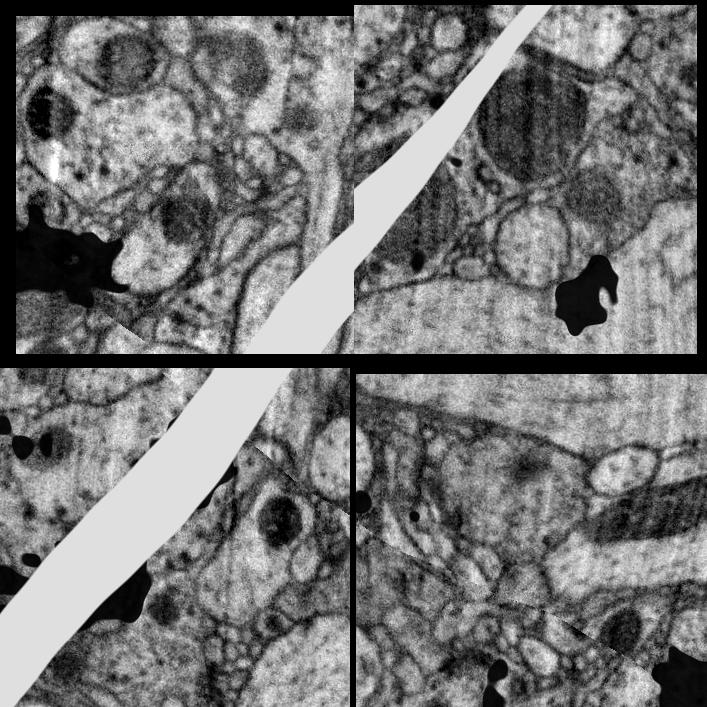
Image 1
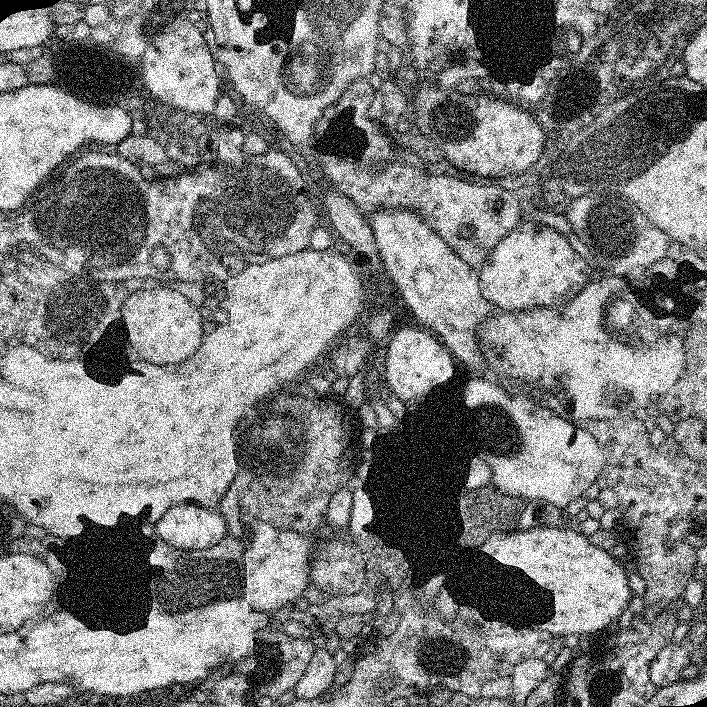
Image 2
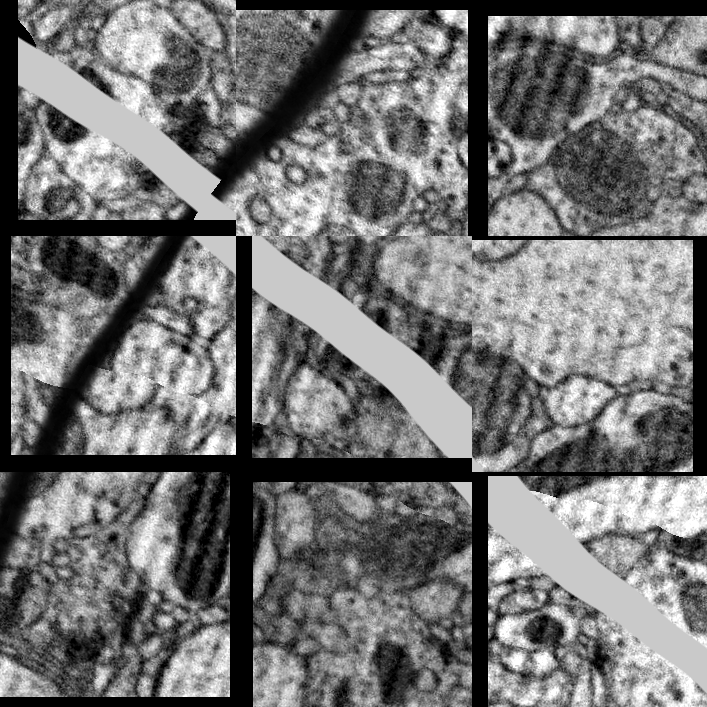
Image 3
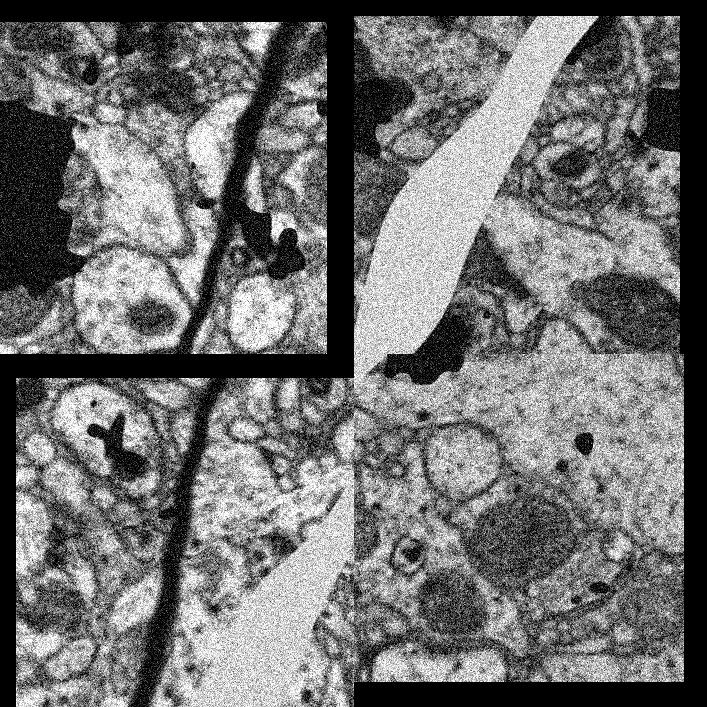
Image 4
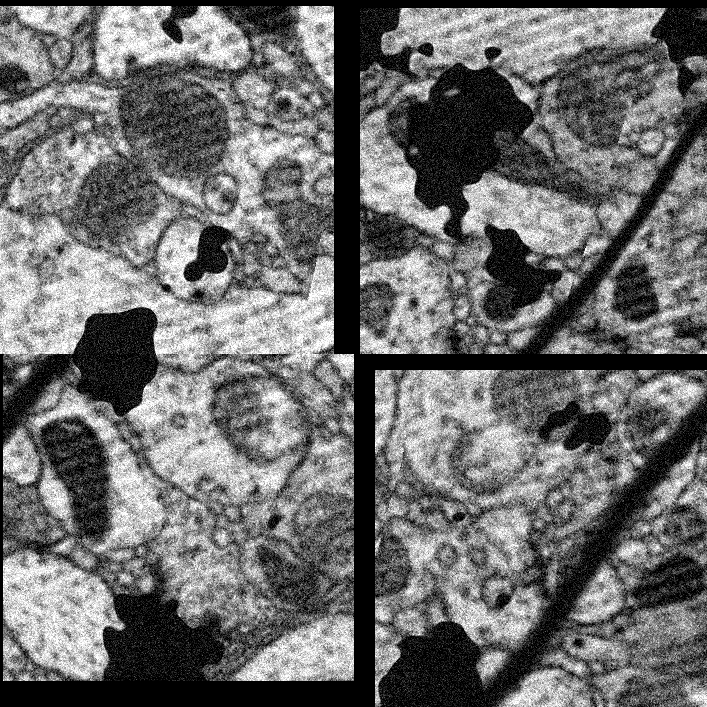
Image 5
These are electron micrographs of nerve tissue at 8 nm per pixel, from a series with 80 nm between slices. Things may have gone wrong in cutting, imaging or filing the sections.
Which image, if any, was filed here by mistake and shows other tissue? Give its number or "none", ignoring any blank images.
none

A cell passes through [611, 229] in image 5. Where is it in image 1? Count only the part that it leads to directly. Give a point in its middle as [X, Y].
[520, 592]

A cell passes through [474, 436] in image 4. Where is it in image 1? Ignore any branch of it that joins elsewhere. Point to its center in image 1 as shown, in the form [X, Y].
[531, 246]

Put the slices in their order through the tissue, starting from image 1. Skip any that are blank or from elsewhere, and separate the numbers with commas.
1, 2, 5, 3, 4

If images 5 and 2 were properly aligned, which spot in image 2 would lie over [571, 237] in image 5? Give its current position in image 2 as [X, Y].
[308, 577]

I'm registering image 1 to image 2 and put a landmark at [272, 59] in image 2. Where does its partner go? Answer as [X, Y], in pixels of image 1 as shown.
[322, 95]

